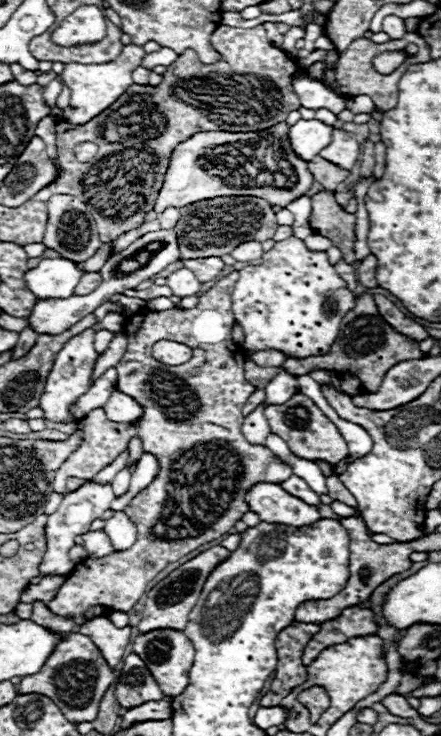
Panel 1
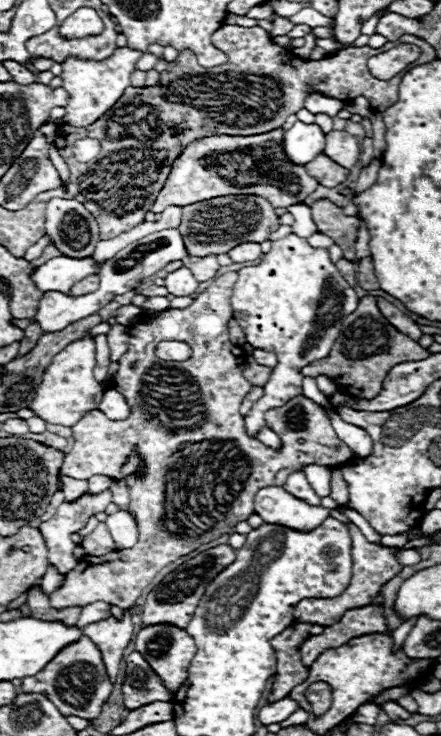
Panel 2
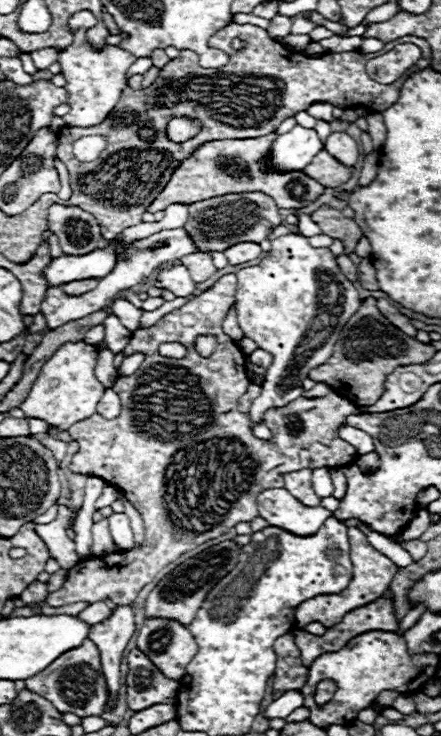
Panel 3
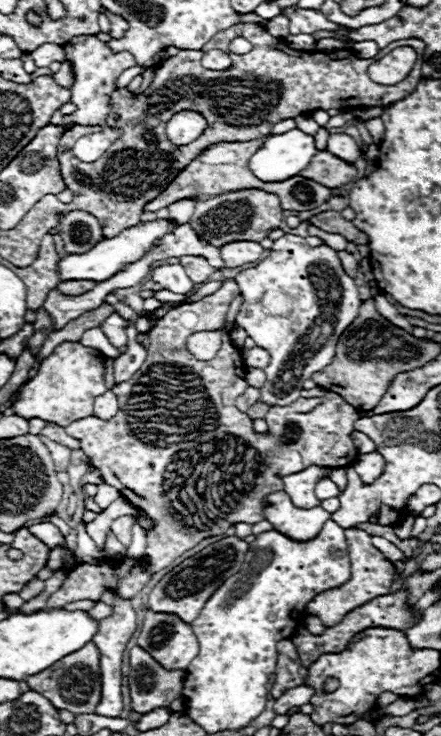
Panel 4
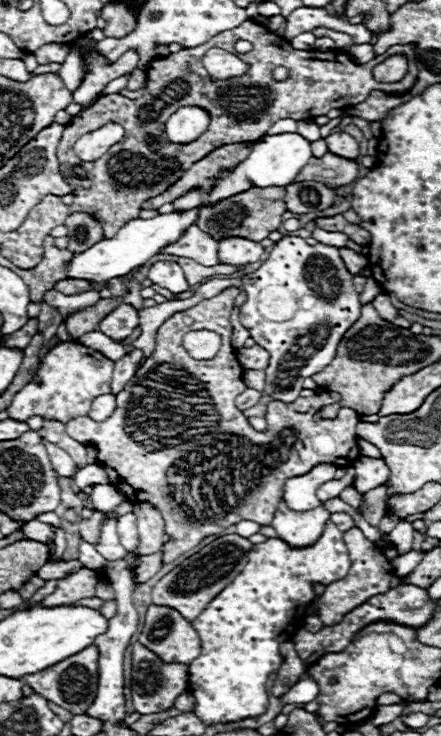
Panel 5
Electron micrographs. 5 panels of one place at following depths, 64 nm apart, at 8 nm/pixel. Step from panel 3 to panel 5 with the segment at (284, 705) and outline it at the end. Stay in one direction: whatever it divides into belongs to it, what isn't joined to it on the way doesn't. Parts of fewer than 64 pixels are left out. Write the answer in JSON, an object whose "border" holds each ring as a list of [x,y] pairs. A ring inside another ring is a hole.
{"border":[[[304,674],[302,678],[284,696],[280,696],[282,704],[308,704],[318,696],[318,684],[314,680],[306,680],[308,674]]]}

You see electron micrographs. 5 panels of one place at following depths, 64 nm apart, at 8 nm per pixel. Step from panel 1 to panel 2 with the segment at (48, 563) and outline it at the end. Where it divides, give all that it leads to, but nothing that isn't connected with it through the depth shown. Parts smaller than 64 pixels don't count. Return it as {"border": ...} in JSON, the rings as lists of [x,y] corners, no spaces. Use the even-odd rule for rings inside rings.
{"border":[[[110,489],[100,492],[100,494],[82,494],[78,500],[74,502],[62,502],[58,512],[40,524],[40,532],[44,534],[44,540],[46,540],[46,546],[48,546],[48,564],[54,566],[60,574],[66,575],[77,564],[78,560],[74,557],[73,549],[76,547],[72,542],[72,534],[76,534],[78,530],[82,530],[82,526],[86,524],[86,520],[98,512],[104,512],[106,506],[113,502],[112,492]]]}

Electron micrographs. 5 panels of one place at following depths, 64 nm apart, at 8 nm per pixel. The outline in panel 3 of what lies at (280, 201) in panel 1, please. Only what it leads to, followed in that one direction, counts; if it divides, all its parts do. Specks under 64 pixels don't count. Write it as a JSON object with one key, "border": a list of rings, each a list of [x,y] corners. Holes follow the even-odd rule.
{"border":[[[276,132],[258,136],[258,138],[234,138],[234,140],[212,140],[200,144],[192,156],[188,156],[168,180],[168,186],[156,196],[156,200],[148,206],[148,212],[160,212],[170,204],[194,204],[200,200],[224,196],[224,194],[240,194],[240,192],[262,192],[268,194],[276,206],[280,208],[304,208],[308,202],[316,200],[316,196],[324,190],[322,184],[304,176],[302,170],[276,172],[262,170],[264,158],[272,150],[272,142],[278,138]]]}

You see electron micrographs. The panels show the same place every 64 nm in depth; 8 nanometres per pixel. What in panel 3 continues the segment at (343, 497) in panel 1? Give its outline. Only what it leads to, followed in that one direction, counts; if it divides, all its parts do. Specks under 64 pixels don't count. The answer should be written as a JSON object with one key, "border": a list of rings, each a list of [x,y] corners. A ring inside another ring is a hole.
{"border":[[[340,468],[330,470],[330,476],[332,476],[332,484],[334,484],[334,494],[332,496],[338,498],[338,500],[342,500],[344,494],[346,494],[346,476],[342,474]]]}

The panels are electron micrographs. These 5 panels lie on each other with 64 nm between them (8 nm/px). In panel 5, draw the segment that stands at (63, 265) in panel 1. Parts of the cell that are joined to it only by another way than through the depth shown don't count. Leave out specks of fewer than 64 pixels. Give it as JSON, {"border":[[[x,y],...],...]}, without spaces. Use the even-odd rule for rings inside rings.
{"border":[[[198,208],[190,210],[190,212],[160,214],[152,220],[136,218],[132,222],[128,222],[126,226],[122,226],[114,238],[104,238],[98,244],[94,244],[92,248],[88,248],[86,252],[74,254],[72,262],[68,262],[68,278],[84,278],[84,280],[104,284],[112,278],[128,274],[132,268],[142,266],[152,256],[156,256],[162,246],[166,246],[168,242],[176,242],[180,238],[180,234],[184,232],[184,228],[194,224],[196,214],[198,214]]]}

